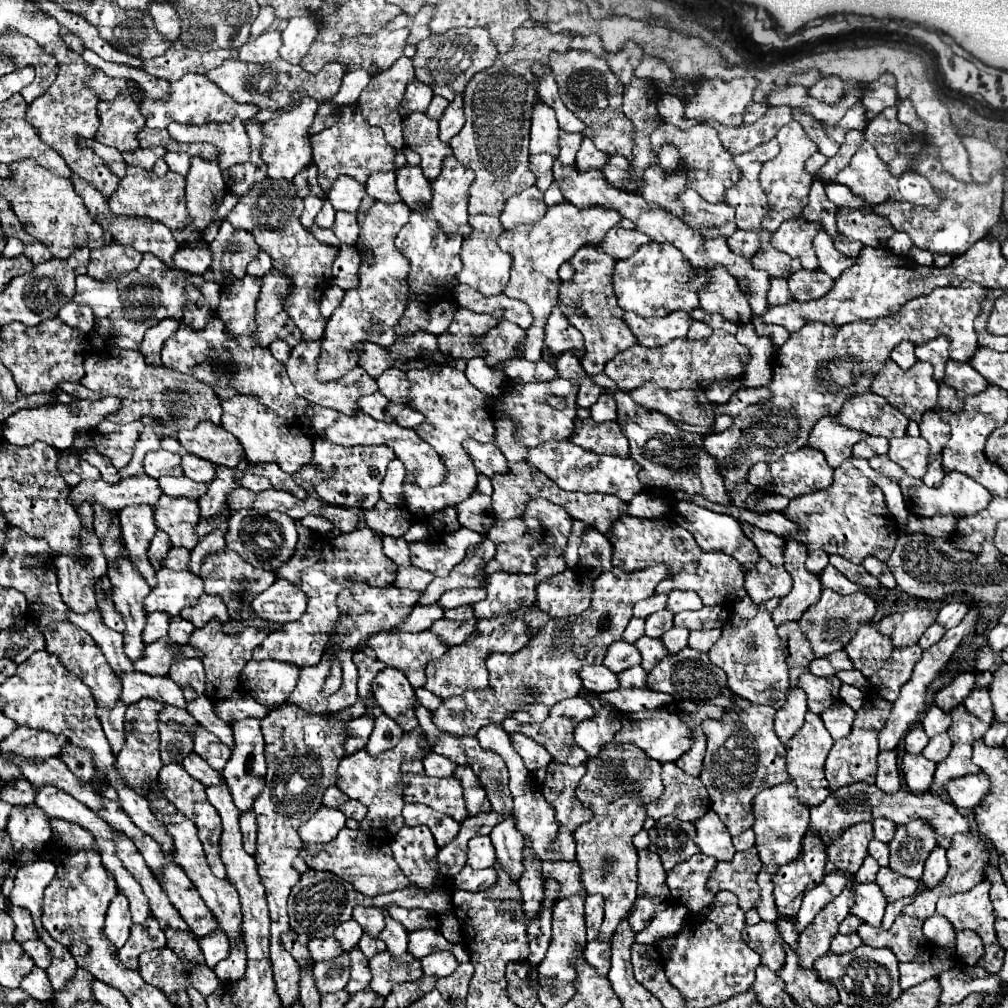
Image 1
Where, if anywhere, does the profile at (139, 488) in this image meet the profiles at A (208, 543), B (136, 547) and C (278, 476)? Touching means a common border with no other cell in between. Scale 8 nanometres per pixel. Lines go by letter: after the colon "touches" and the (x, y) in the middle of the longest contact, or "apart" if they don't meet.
A: apart
B: touches (137, 504)
C: apart

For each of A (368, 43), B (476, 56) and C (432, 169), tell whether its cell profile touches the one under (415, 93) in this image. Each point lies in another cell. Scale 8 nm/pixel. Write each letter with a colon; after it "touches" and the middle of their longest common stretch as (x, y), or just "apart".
A: apart
B: touches (426, 85)
C: touches (412, 112)

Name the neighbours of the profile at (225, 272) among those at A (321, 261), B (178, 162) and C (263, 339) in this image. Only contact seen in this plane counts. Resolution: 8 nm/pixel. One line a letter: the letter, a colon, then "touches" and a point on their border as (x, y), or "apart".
A: touches (245, 229)
B: apart
C: apart

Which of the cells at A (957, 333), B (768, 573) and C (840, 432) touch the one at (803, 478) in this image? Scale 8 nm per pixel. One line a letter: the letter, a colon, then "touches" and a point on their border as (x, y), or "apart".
A: touches (772, 461)
B: apart
C: touches (822, 453)

